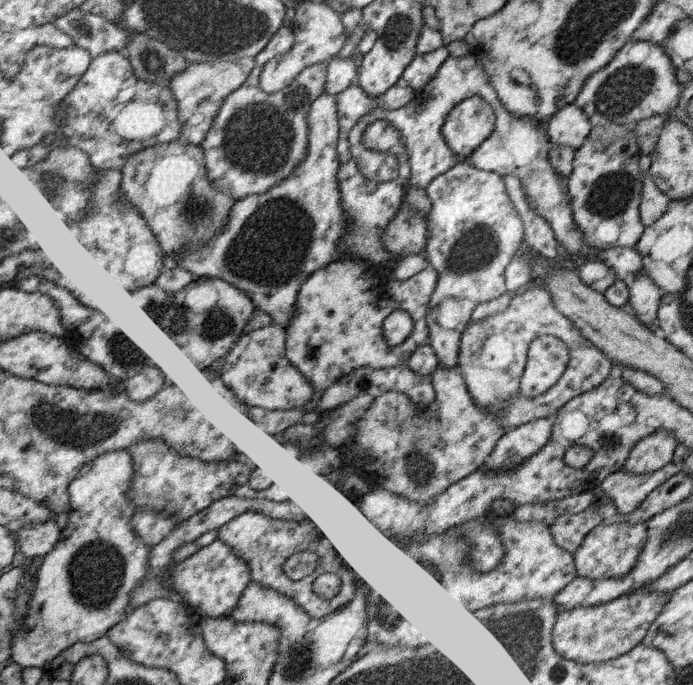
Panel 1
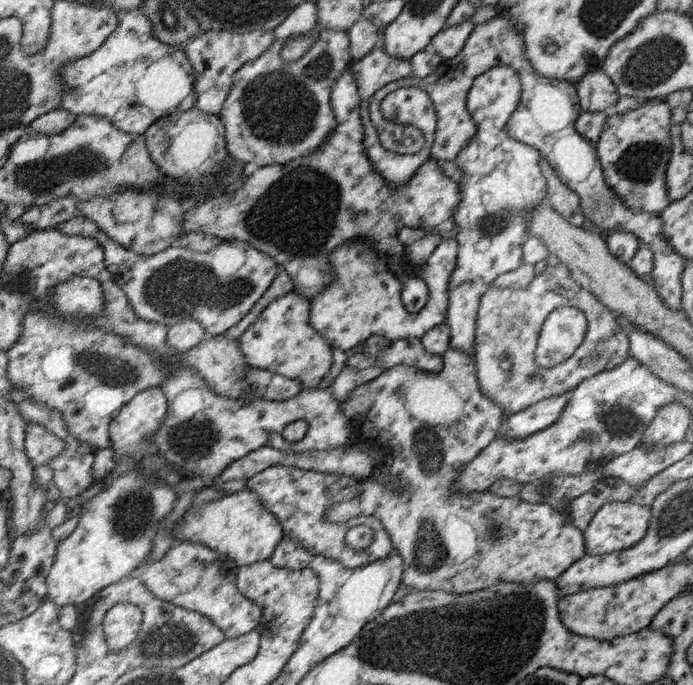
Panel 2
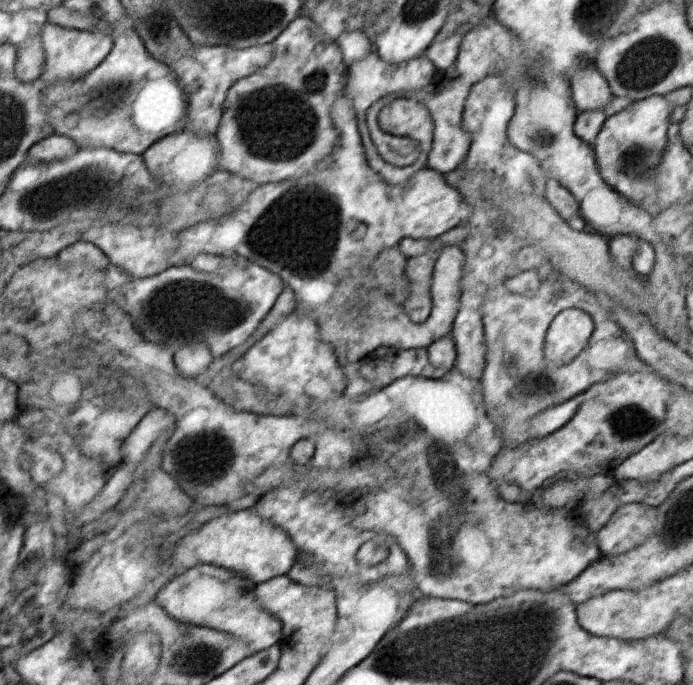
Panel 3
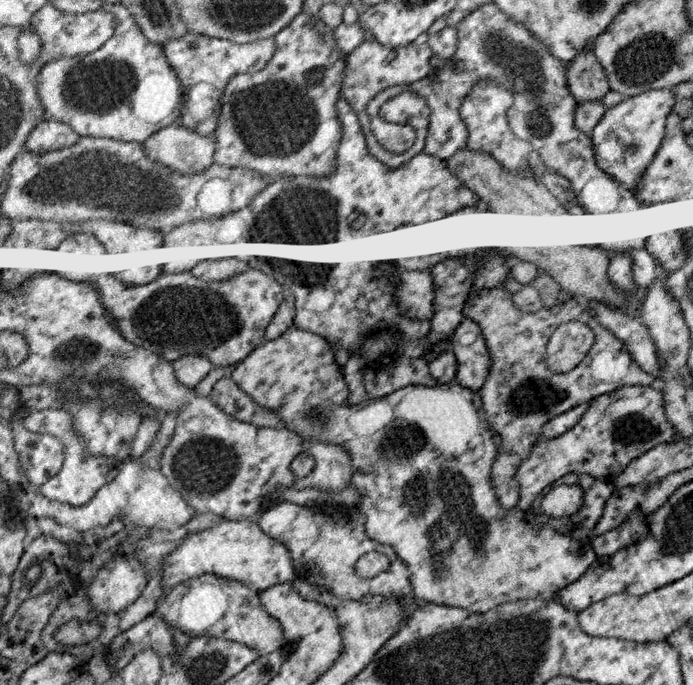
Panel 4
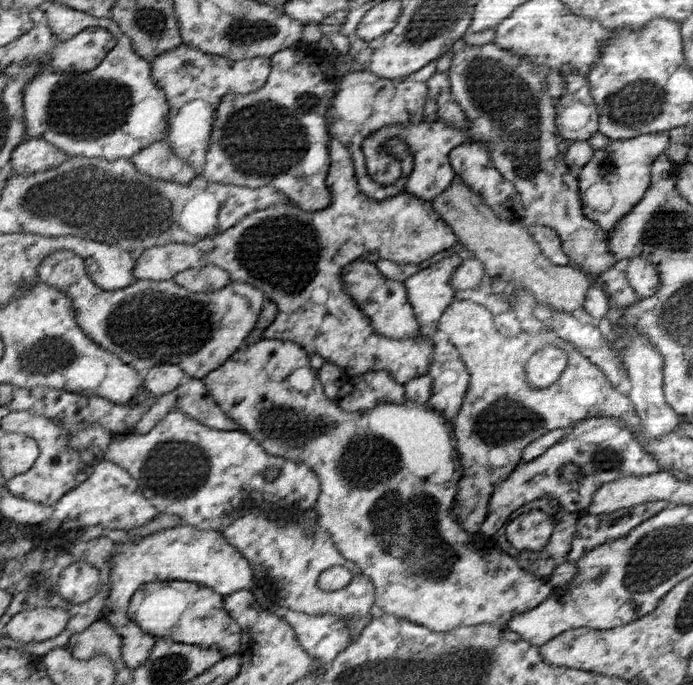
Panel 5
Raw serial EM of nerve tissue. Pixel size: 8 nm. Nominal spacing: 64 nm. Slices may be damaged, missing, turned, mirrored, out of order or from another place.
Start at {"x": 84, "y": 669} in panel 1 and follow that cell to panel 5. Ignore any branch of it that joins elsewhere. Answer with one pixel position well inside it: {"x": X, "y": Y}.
{"x": 81, "y": 682}

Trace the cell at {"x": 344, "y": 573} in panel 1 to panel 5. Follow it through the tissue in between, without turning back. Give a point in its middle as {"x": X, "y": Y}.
{"x": 287, "y": 560}

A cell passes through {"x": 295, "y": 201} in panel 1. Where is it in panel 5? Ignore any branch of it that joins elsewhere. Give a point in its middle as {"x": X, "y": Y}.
{"x": 296, "y": 258}

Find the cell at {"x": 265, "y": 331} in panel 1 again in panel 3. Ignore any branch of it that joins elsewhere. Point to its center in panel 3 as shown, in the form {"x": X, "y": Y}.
{"x": 430, "y": 443}

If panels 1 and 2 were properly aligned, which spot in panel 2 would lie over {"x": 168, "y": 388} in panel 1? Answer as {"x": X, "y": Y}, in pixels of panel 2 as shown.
{"x": 206, "y": 334}

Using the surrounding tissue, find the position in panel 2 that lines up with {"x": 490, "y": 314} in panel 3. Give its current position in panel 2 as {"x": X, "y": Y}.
{"x": 484, "y": 307}

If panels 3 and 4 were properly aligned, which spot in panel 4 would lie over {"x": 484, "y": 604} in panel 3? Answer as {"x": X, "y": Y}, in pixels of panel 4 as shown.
{"x": 484, "y": 611}

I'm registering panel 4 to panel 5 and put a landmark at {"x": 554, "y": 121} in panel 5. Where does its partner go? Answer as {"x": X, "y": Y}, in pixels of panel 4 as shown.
{"x": 562, "y": 79}

